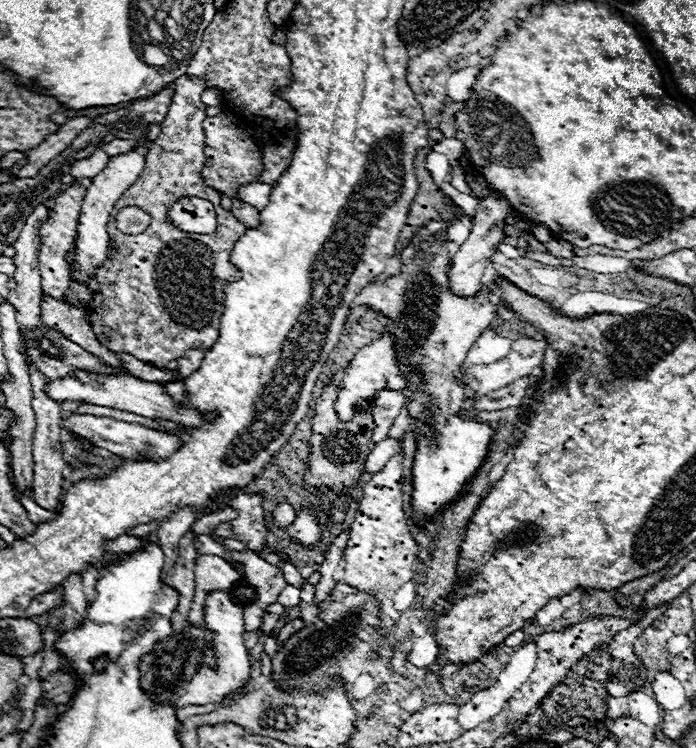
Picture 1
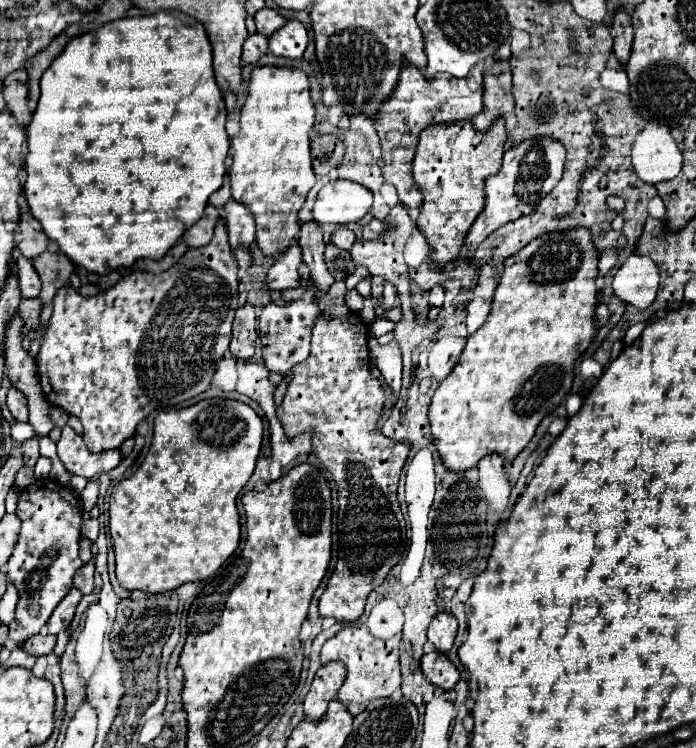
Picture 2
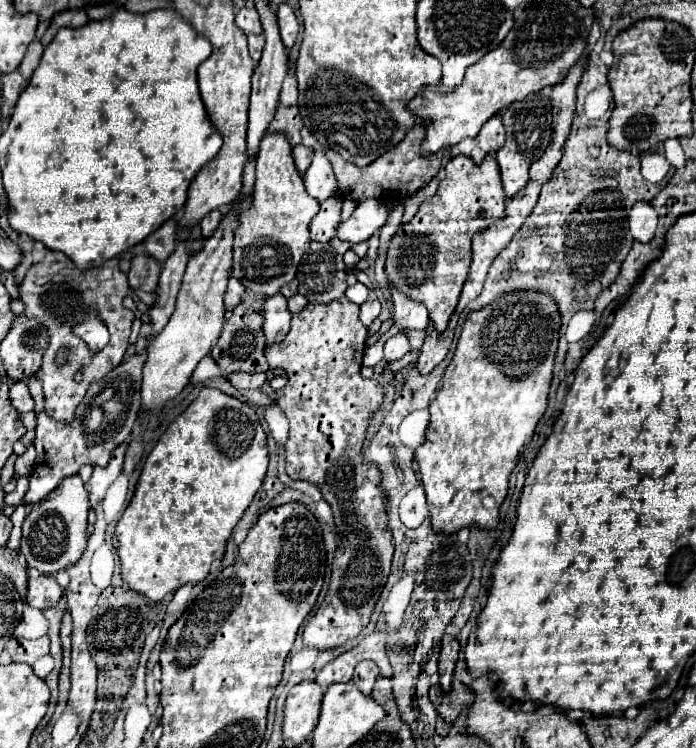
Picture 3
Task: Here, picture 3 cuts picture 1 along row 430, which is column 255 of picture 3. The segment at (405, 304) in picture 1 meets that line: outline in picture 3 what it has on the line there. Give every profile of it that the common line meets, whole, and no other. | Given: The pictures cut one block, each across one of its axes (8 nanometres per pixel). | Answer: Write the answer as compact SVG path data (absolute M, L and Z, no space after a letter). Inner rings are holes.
M202 388L198 398L168 426L146 458L136 492L116 524L113 540L118 541L116 552L122 562L122 580L150 600L162 600L188 582L202 582L210 572L210 564L224 556L232 528L262 486L266 468L266 432L256 412L238 398L214 388Z

